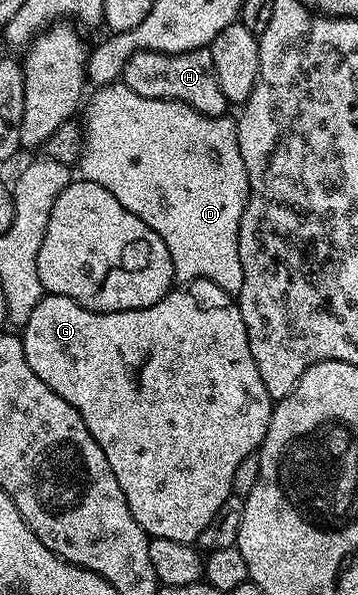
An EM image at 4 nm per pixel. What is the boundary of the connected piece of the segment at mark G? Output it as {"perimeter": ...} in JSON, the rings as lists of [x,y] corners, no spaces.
{"perimeter":[[[191,280],[179,288],[182,288],[179,292],[167,292],[160,302],[152,306],[127,312],[93,312],[67,296],[46,294],[36,310],[28,314],[28,322],[21,325],[20,335],[24,358],[28,358],[32,374],[36,374],[36,378],[40,378],[48,390],[56,390],[64,402],[78,411],[80,418],[84,418],[84,426],[88,426],[92,438],[96,438],[100,450],[104,450],[104,458],[108,458],[108,466],[112,466],[112,474],[116,474],[116,482],[120,482],[120,490],[124,490],[132,518],[136,518],[138,525],[151,538],[172,538],[172,542],[194,544],[200,530],[208,526],[212,514],[216,514],[216,510],[220,510],[220,506],[224,506],[224,502],[234,492],[236,466],[240,466],[244,458],[255,455],[261,448],[262,439],[268,434],[268,422],[274,413],[274,404],[268,390],[264,390],[264,378],[260,378],[260,370],[256,370],[256,362],[248,346],[248,330],[244,326],[242,309],[238,307],[235,297],[211,280]]]}

